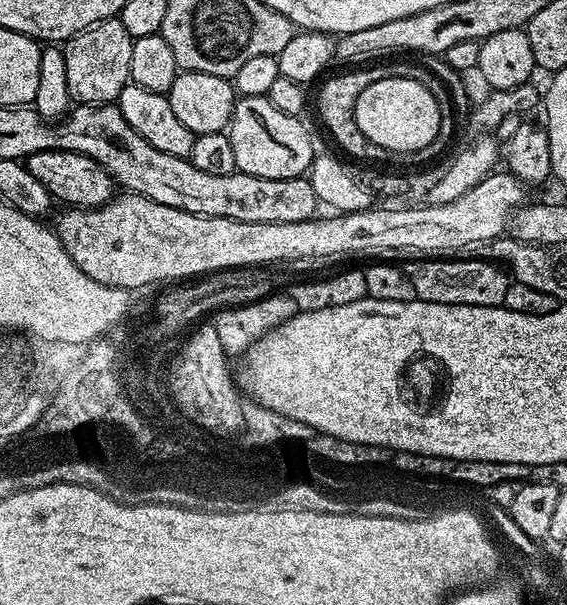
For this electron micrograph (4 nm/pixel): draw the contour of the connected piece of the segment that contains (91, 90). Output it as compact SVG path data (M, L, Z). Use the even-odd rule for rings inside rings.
M120 16L95 23L76 37L69 38L64 50L70 98L83 105L107 105L116 102L123 87L131 81L129 72L134 40L127 27L123 27Z

